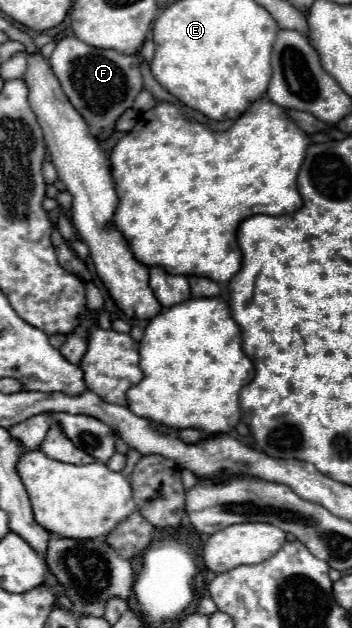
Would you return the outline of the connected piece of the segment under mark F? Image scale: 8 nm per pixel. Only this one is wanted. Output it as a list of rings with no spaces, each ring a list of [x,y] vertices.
[[[64,37],[56,43],[48,59],[52,73],[58,77],[66,97],[76,111],[88,121],[92,135],[106,137],[114,131],[116,119],[132,107],[136,95],[142,91],[142,59],[138,55],[122,55],[114,49],[96,49],[76,37]]]

